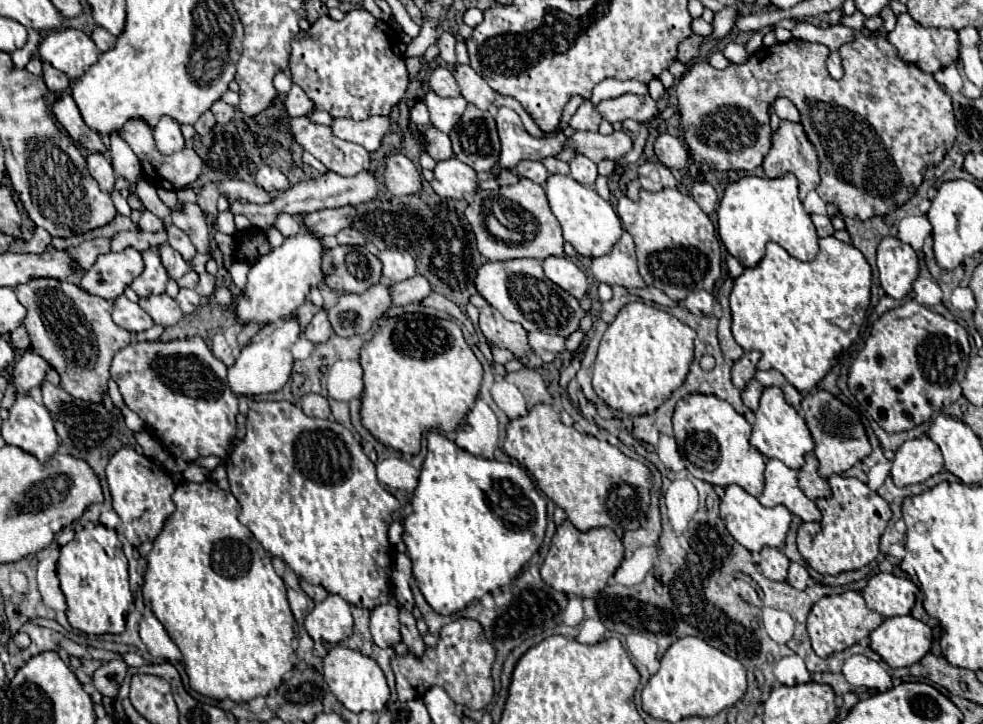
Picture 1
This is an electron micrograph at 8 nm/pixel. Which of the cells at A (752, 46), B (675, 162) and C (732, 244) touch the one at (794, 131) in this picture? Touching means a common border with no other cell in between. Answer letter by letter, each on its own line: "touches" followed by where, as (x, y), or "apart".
A: apart
B: apart
C: touches (794, 177)

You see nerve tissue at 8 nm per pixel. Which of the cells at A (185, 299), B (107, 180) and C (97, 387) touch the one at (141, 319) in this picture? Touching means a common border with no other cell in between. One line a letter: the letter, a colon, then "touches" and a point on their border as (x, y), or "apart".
A: apart
B: apart
C: touches (116, 323)

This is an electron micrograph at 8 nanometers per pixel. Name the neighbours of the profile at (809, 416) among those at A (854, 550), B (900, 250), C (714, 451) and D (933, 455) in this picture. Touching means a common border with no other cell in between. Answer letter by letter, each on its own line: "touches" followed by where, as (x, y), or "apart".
A: touches (834, 474)
B: apart
C: apart
D: apart

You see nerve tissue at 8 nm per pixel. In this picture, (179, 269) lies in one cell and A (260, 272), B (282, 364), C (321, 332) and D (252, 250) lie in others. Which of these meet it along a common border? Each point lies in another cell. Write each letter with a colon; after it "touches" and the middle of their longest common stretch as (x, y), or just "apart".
A: apart
B: apart
C: apart
D: apart

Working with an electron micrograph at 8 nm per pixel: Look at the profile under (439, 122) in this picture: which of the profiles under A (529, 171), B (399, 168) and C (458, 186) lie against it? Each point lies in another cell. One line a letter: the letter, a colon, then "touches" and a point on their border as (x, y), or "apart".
A: apart
B: apart
C: apart

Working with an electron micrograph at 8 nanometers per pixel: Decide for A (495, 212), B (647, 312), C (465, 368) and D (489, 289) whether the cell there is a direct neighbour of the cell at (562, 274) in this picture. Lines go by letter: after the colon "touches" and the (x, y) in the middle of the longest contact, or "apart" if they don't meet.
A: touches (553, 255)
B: apart
C: apart
D: touches (556, 283)

